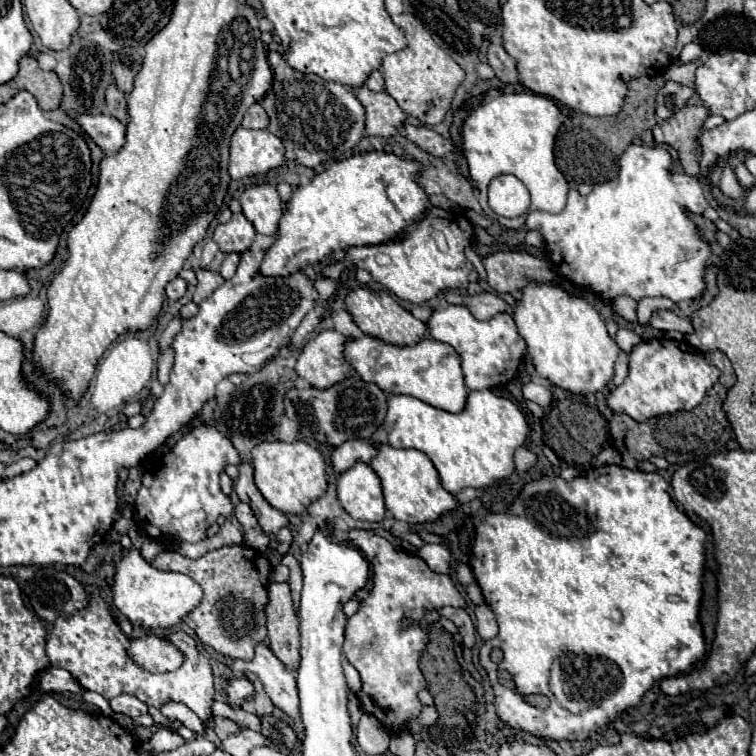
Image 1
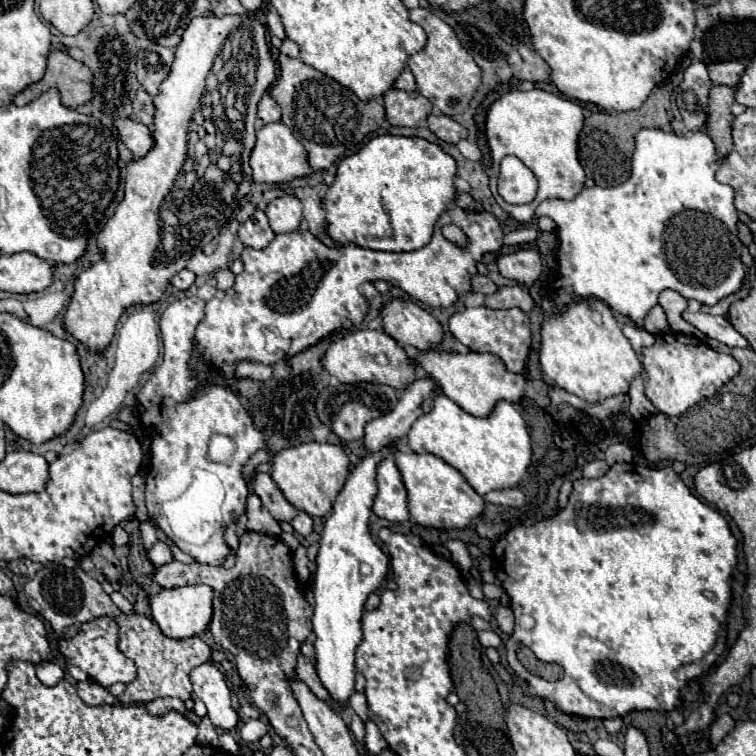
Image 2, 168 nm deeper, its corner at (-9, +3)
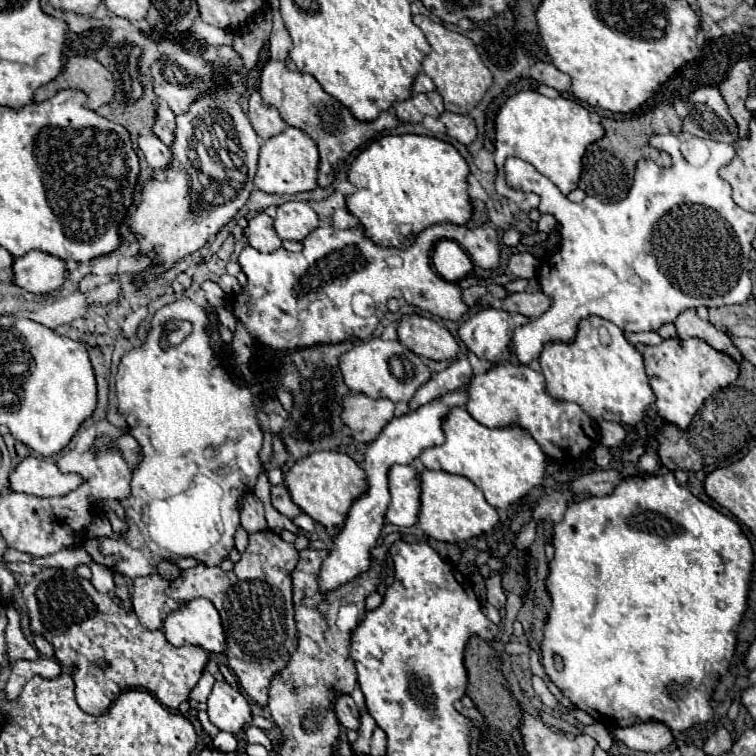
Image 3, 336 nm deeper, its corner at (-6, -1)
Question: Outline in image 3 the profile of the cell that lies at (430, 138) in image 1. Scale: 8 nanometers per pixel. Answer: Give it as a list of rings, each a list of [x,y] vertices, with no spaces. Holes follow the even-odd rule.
[[[442,112],[440,122],[444,122],[444,126],[446,126],[446,136],[458,140],[460,144],[468,146],[476,138],[476,126],[474,126],[474,120],[470,116]]]

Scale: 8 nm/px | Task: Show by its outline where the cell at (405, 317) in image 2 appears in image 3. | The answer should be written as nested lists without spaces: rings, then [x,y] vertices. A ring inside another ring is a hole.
[[[412,314],[398,324],[398,340],[414,354],[430,360],[452,360],[460,352],[454,336],[434,320]]]

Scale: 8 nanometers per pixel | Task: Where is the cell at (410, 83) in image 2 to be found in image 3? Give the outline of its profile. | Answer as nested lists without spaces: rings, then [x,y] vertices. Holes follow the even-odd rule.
[[[420,72],[416,76],[416,80],[414,80],[412,90],[414,90],[414,94],[418,94],[418,92],[432,92],[434,90],[434,82],[424,72]]]

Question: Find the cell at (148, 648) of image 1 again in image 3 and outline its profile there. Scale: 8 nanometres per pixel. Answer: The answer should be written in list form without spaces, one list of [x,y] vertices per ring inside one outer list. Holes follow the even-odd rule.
[[[42,568],[22,590],[24,604],[30,614],[30,630],[42,634],[56,650],[56,660],[60,666],[70,668],[74,666],[74,682],[76,682],[76,702],[88,714],[102,714],[110,708],[110,704],[126,690],[142,688],[154,694],[168,708],[178,708],[182,702],[190,698],[192,688],[198,684],[202,676],[202,666],[208,662],[208,652],[200,646],[172,646],[162,630],[150,632],[142,626],[138,616],[132,610],[126,610],[112,602],[108,594],[98,592],[90,580],[78,576],[74,570],[60,570],[60,568]],[[140,624],[140,628],[138,628]],[[102,662],[108,662],[108,668],[100,668]]]

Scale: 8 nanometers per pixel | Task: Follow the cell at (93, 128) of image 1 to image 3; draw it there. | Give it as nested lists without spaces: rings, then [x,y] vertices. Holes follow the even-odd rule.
[[[140,134],[138,136],[138,148],[144,152],[144,158],[152,170],[166,168],[168,158],[170,158],[170,150],[154,134]]]

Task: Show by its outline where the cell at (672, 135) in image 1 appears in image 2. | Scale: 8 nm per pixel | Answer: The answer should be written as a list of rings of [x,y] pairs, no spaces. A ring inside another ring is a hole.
[[[723,84],[711,88],[709,122],[705,130],[717,144],[721,156],[727,156],[733,146],[733,138],[731,138],[731,126],[735,120],[735,116],[731,114],[733,102],[735,102],[735,88]]]

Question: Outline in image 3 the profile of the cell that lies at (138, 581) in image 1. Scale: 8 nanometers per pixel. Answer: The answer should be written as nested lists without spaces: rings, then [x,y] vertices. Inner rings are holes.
[[[194,598],[172,610],[162,632],[172,646],[200,646],[206,652],[224,652],[220,614],[206,598]]]

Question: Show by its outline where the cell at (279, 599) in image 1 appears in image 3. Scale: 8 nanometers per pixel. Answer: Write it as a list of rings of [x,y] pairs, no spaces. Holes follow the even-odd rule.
[[[336,694],[334,714],[344,728],[358,730],[358,706],[354,704],[354,700],[348,694]]]

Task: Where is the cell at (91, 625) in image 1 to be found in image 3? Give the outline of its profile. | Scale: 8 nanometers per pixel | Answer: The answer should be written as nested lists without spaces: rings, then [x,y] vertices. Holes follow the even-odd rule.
[[[216,682],[206,704],[210,722],[230,734],[240,732],[252,718],[250,704],[242,696],[242,692],[234,692],[228,682]]]

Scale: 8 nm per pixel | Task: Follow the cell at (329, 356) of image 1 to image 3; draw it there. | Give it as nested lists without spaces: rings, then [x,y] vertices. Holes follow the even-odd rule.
[[[370,338],[354,344],[340,356],[340,372],[344,384],[352,392],[364,392],[370,398],[388,398],[392,402],[408,402],[418,386],[428,382],[430,372],[422,364],[420,356],[410,352],[400,342],[388,342],[382,338]]]

